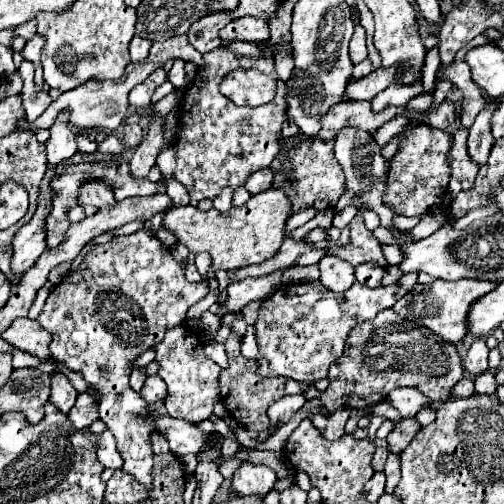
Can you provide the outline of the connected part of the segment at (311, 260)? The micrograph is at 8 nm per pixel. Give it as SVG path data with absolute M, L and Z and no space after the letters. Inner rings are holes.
M322 248L304 250L304 252L298 256L298 260L296 260L292 266L308 266L308 264L318 264L322 256L324 256L324 250L322 250Z

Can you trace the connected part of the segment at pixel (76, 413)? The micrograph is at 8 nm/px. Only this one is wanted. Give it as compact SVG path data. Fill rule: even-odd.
M84 392L76 398L76 404L68 412L72 424L76 428L88 428L98 420L98 408L92 392Z

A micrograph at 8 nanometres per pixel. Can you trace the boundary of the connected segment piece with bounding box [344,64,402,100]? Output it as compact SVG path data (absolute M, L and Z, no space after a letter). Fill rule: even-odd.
M394 64L390 68L378 68L362 80L350 80L350 88L346 90L344 100L372 100L378 92L382 92L396 80L400 70L402 64Z

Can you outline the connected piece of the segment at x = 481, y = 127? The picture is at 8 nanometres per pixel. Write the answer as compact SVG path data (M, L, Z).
M492 102L488 108L484 108L478 116L474 126L470 128L470 136L468 136L468 154L470 158L482 166L486 164L488 156L490 156L490 148L494 146L494 138L490 132L490 118L494 114L494 110L498 108L498 102Z

